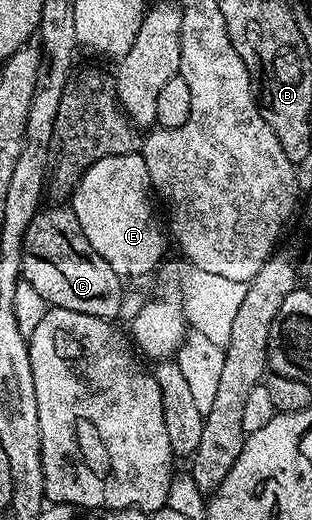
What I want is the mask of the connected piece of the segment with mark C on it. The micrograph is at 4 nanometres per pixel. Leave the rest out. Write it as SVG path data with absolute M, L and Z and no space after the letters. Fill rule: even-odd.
M49 206L43 207L32 218L32 222L28 222L28 230L24 230L24 246L22 247L22 279L25 284L32 286L32 290L36 290L36 294L40 294L40 298L46 300L47 305L51 308L63 308L64 310L76 310L80 314L88 314L92 318L100 318L111 322L117 321L117 316L122 312L122 284L123 277L116 274L116 270L112 270L112 266L108 266L108 262L104 262L104 258L100 258L100 254L96 254L96 250L92 250L92 242L88 242L88 238L84 238L84 230L80 230L80 222L76 218L73 207L70 206Z

